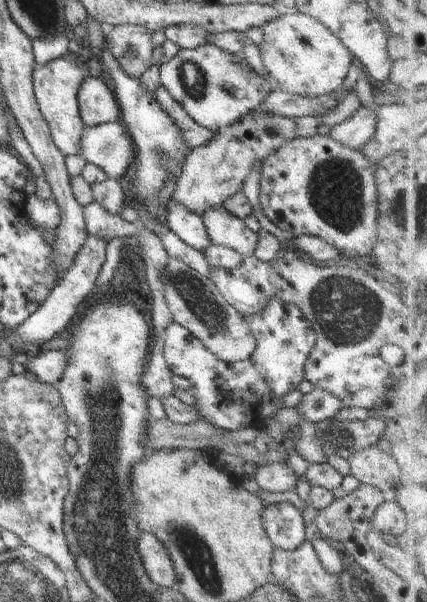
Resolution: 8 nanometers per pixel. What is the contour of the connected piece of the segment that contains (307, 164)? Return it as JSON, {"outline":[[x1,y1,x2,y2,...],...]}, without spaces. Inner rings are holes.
{"outline":[[330,133,309,137,298,137,288,141,276,152,262,160,260,166,260,194,263,214,283,230,289,238,298,235,312,235,324,239,342,254,342,261,353,260,356,256,373,254,377,241,377,219,379,204,375,183,375,168,360,149,348,148]]}

